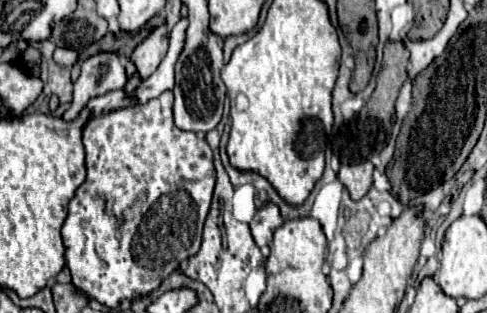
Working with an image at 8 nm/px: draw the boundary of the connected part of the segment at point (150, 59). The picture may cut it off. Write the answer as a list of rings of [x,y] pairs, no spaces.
[[[165,25],[153,29],[149,33],[149,37],[143,43],[139,43],[135,47],[135,51],[131,53],[131,61],[135,63],[135,67],[137,67],[137,71],[141,73],[143,79],[147,79],[157,69],[161,59],[165,57],[165,53],[167,53],[167,33],[169,31],[167,31]]]

